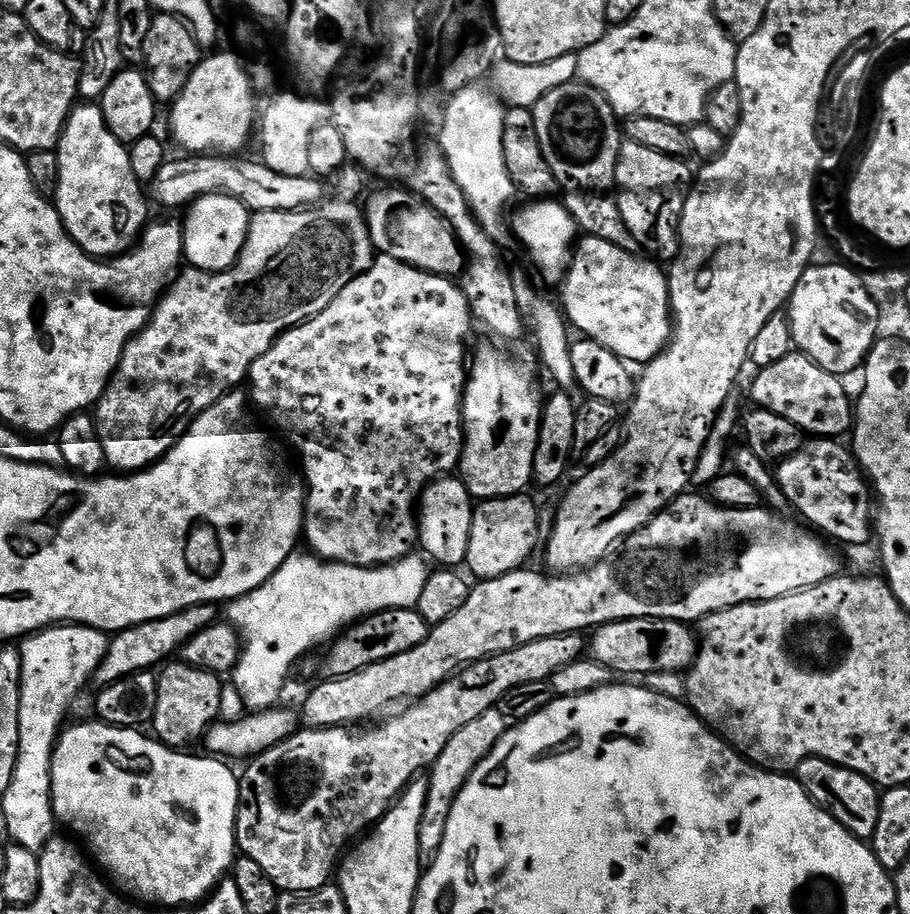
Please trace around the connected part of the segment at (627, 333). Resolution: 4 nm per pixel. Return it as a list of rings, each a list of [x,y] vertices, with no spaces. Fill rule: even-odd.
[[[584,236],[562,281],[562,311],[567,323],[587,339],[606,346],[621,360],[637,366],[647,364],[663,352],[672,338],[668,278],[665,269],[660,268],[663,267],[659,263],[643,255],[602,242],[602,238]]]

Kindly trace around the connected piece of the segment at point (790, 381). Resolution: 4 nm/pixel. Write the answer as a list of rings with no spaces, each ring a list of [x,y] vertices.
[[[793,354],[766,366],[755,373],[756,381],[750,388],[750,400],[755,407],[768,408],[774,414],[794,422],[805,434],[816,438],[840,438],[851,433],[854,423],[854,404],[848,401],[845,381],[822,370],[809,356]]]

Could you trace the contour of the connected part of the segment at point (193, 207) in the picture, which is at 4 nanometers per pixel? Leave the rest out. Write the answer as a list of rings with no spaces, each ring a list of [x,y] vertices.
[[[200,196],[187,209],[188,217],[182,220],[184,230],[183,259],[203,272],[224,272],[240,257],[250,227],[248,207],[233,196]]]

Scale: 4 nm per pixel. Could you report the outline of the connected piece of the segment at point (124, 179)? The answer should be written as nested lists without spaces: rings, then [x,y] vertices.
[[[84,102],[72,109],[54,151],[58,158],[58,186],[54,203],[64,229],[88,256],[123,256],[139,241],[149,223],[150,204],[145,189],[134,178],[128,148],[114,138],[114,134],[110,134],[99,103]]]

